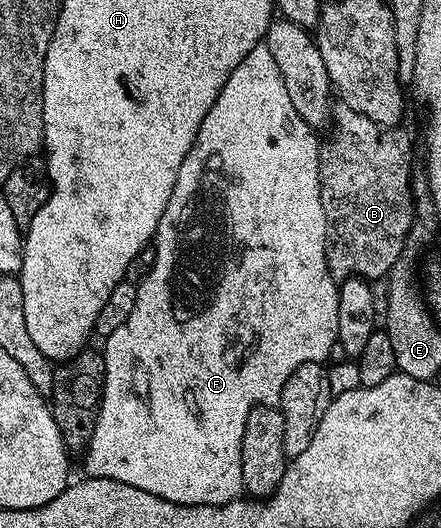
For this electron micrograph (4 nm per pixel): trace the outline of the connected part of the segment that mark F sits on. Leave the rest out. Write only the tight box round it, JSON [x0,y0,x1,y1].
[85,43,339,505]

